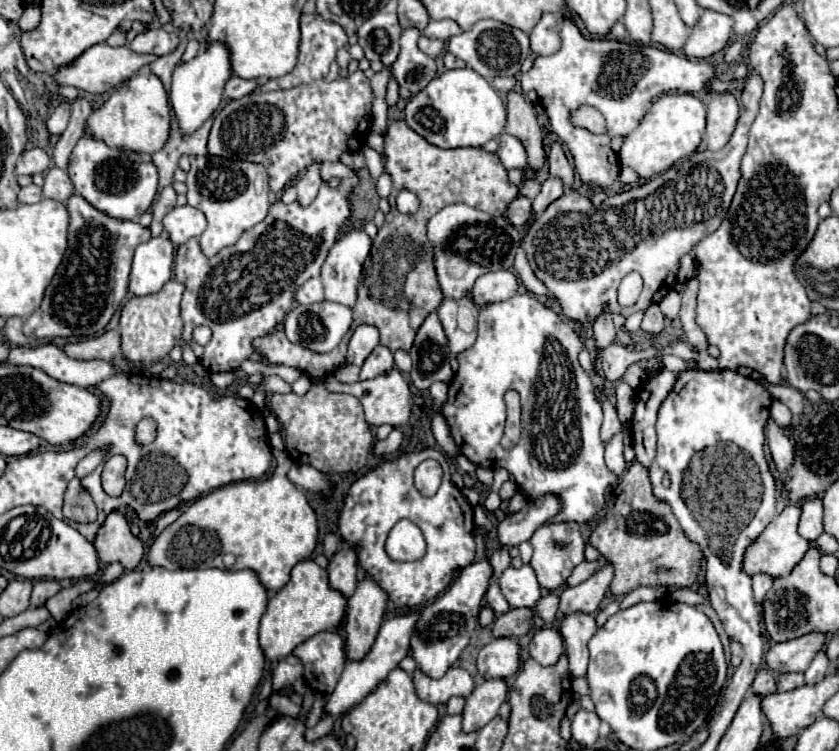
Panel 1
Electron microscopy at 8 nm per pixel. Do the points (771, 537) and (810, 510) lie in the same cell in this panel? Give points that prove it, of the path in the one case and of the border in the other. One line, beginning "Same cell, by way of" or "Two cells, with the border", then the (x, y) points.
Two cells, with the border (799, 504), (801, 508), (801, 518), (799, 519), (797, 531), (799, 532), (799, 535), (807, 539), (807, 541), (809, 541), (811, 545)

